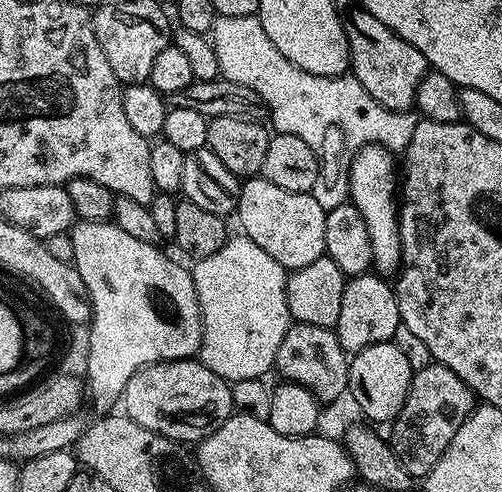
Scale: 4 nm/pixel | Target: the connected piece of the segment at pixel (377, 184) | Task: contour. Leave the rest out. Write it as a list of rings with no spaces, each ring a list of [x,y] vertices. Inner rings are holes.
[[[376,141],[367,142],[365,147],[358,150],[350,167],[348,199],[356,209],[360,209],[360,217],[364,217],[364,225],[368,225],[368,237],[372,241],[372,257],[374,258],[372,267],[383,277],[390,277],[390,274],[393,276],[403,266],[398,228],[400,199],[396,194],[399,187],[400,179],[396,174],[395,152],[389,147],[381,147]]]

